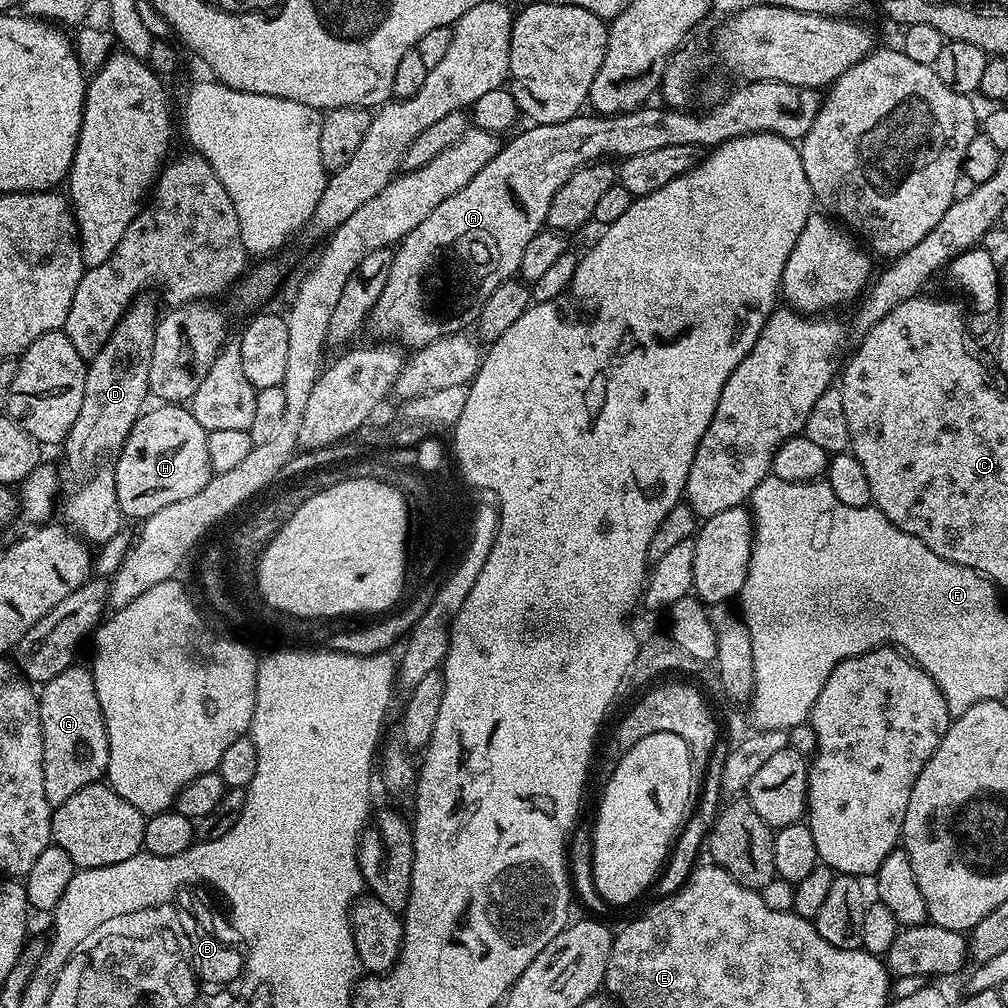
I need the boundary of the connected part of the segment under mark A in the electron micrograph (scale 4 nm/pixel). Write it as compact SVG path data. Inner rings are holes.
M753 80L741 83L739 86L741 88L734 89L725 100L718 101L713 108L708 108L705 112L700 112L701 110L681 110L667 106L659 106L660 108L641 106L632 112L587 114L588 116L577 114L571 116L566 122L528 126L525 132L518 133L509 144L507 141L501 147L500 153L494 158L490 158L490 162L486 166L482 166L482 170L478 170L478 174L474 174L474 178L470 178L470 182L466 182L466 186L462 186L462 190L458 190L458 194L450 194L450 198L446 198L446 202L438 202L438 206L434 206L434 210L430 210L430 214L426 214L426 218L422 218L422 222L418 222L418 226L414 226L414 230L410 230L410 234L406 234L403 240L395 245L392 252L392 265L386 278L386 286L382 286L382 294L378 294L378 302L372 307L370 328L372 324L372 332L376 335L373 337L379 338L384 342L395 342L408 350L417 350L426 347L428 343L432 343L443 336L463 333L468 328L466 327L467 324L475 325L480 311L484 309L484 303L490 298L490 294L494 294L494 290L498 290L498 286L502 286L502 282L513 279L519 273L522 253L525 252L530 238L534 238L534 234L538 234L547 225L550 202L554 202L554 194L558 194L560 187L578 169L583 168L589 162L600 162L605 158L612 158L608 156L617 155L616 157L623 158L634 154L646 154L646 150L662 150L662 146L696 146L700 150L711 150L720 144L725 144L728 140L733 140L739 136L749 136L755 132L769 132L775 136L799 142L808 133L810 126L814 126L814 118L818 118L822 96L817 89L807 88L806 86L790 86L786 82L774 82L773 80Z

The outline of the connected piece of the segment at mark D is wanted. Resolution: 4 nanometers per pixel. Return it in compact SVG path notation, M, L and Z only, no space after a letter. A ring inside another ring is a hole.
M148 294L133 300L124 311L124 317L102 350L98 350L94 359L87 361L82 410L78 410L78 419L74 426L70 426L70 434L62 445L63 471L88 472L73 486L72 493L63 497L63 519L69 529L75 530L85 541L96 546L114 538L114 534L118 534L122 527L122 513L116 493L116 458L134 422L145 411L149 403L147 400L150 400L150 354L154 354L157 319L156 304Z

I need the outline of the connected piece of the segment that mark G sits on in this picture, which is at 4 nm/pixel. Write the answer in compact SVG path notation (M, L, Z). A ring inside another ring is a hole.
M73 666L62 670L62 674L58 674L58 678L50 678L50 682L39 689L38 695L40 698L40 717L42 718L42 746L44 747L42 750L42 782L46 786L48 803L55 806L66 802L66 798L70 798L70 794L78 794L78 790L105 779L108 771L108 731L102 714L102 706L98 702L94 678L87 667L79 668L79 666Z

